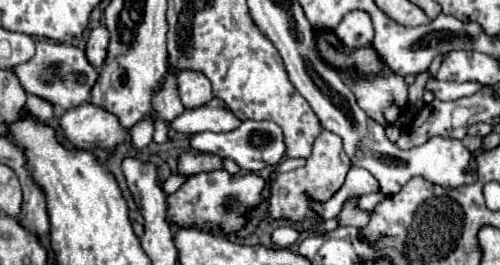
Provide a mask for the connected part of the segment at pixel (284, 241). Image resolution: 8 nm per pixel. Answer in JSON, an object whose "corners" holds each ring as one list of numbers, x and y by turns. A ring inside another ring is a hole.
{"corners":[[285,226,285,228,277,228,273,234,271,234,271,240,275,246,281,246,281,248,289,248,293,246,297,240,299,240,301,232,291,228,291,226]]}

